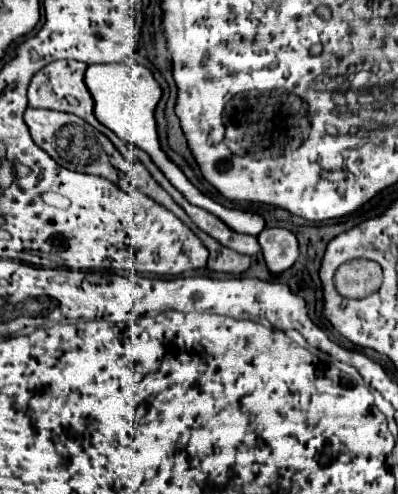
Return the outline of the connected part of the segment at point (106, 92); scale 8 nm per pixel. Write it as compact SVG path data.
M94 64L94 66L88 66L84 82L94 98L94 114L98 118L98 122L102 122L106 128L110 128L122 140L148 152L152 162L160 168L160 172L164 172L164 176L168 176L168 180L172 180L172 184L176 184L176 190L180 194L184 194L184 198L190 204L196 204L198 208L204 208L208 212L212 212L214 216L220 216L220 220L224 220L234 232L258 236L264 230L264 218L260 214L246 212L246 210L230 210L230 208L224 208L222 204L214 202L212 198L204 196L198 188L194 188L188 182L188 178L182 174L182 170L162 152L158 134L156 134L156 120L154 120L154 108L162 96L162 90L148 68L132 66L132 64L130 66L128 64Z

